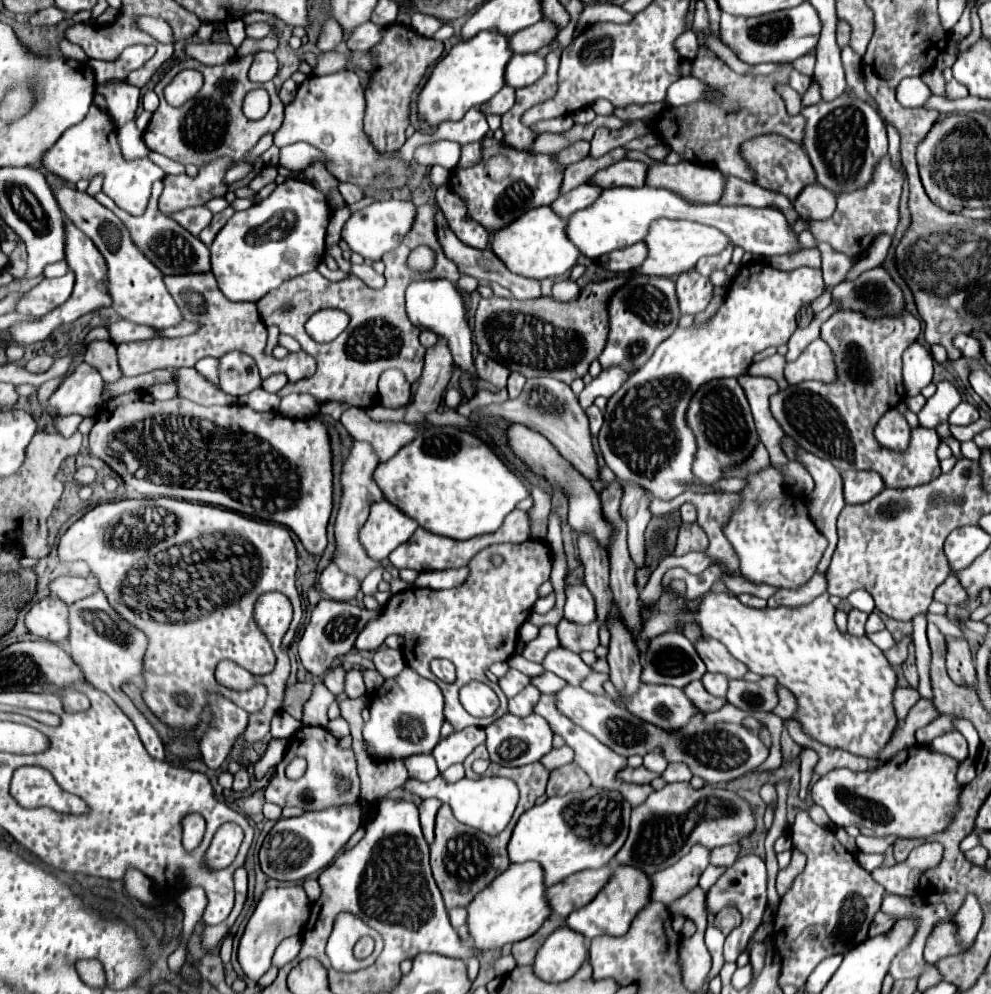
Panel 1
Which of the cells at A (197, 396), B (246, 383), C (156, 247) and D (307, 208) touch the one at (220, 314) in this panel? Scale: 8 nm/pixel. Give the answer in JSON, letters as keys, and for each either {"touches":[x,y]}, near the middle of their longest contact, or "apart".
{"A":{"touches":[184,367]},"B":{"touches":[241,352]},"C":{"touches":[187,272]},"D":{"touches":[224,294]}}

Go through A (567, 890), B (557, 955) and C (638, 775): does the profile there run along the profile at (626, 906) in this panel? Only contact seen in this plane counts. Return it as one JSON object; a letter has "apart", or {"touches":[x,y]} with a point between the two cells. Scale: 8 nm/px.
{"A":{"touches":[594,896]},"B":{"touches":[577,931]},"C":"apart"}

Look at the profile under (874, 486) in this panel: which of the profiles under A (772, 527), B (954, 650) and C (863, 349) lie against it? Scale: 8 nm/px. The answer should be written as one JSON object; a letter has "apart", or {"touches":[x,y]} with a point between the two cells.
{"A":"apart","B":"apart","C":{"touches":[868,469]}}

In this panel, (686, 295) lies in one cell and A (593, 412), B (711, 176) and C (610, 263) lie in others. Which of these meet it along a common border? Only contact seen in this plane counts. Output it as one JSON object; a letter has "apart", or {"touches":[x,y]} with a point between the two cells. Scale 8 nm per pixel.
{"A":"apart","B":"apart","C":"apart"}

